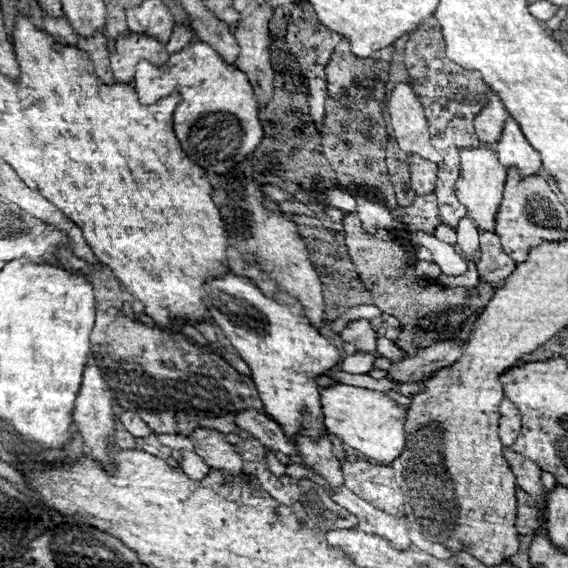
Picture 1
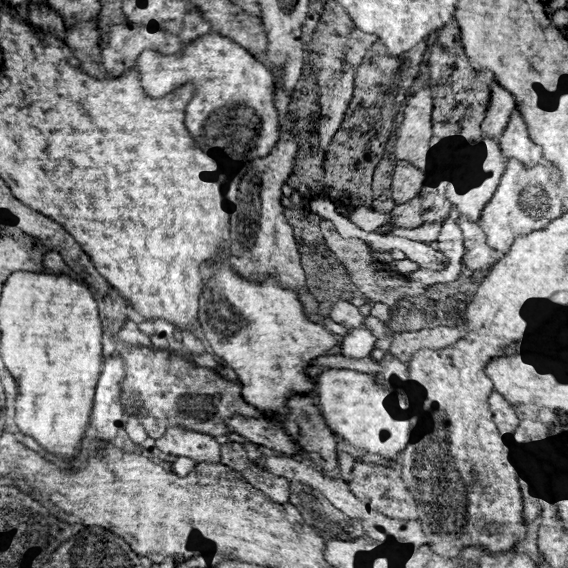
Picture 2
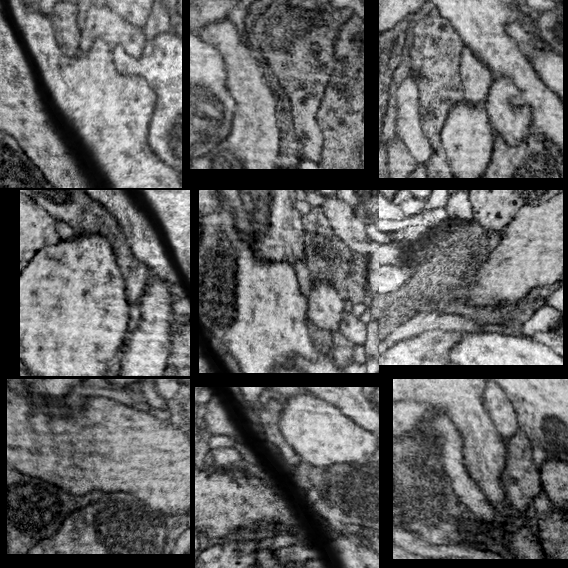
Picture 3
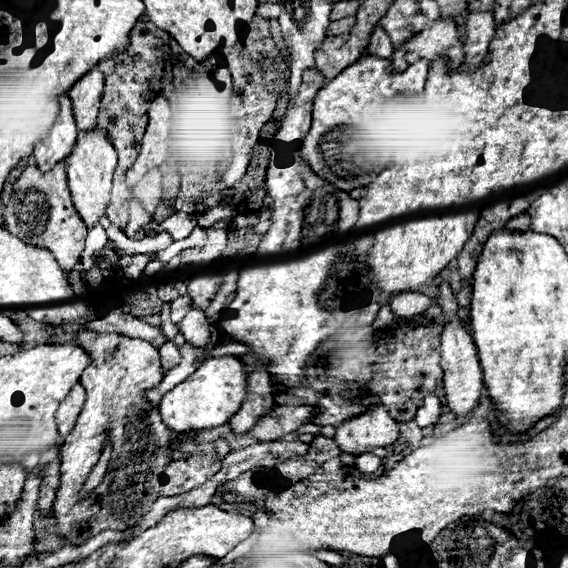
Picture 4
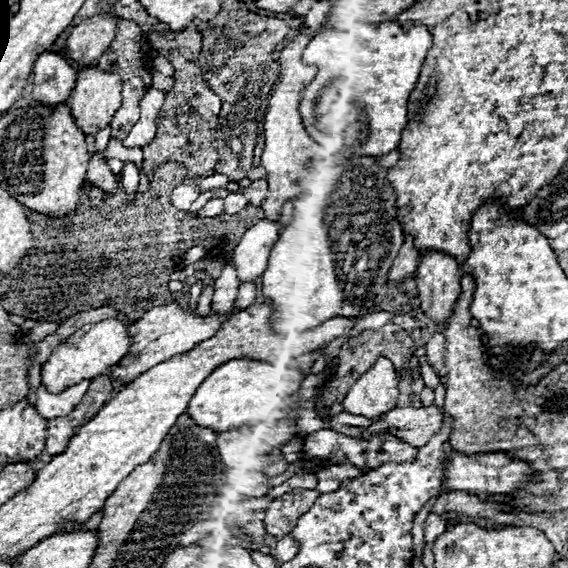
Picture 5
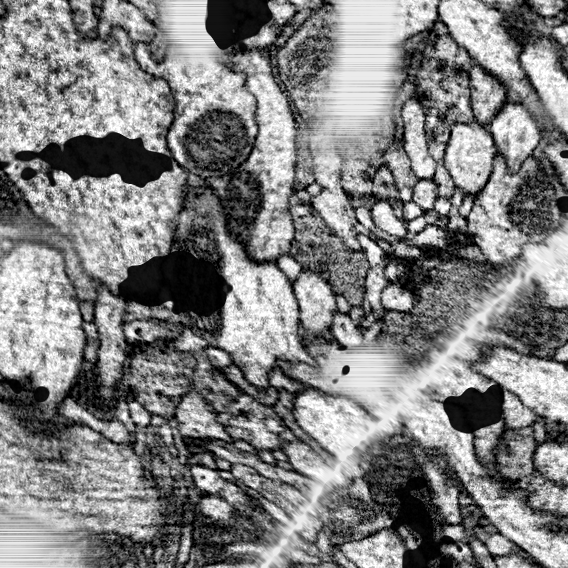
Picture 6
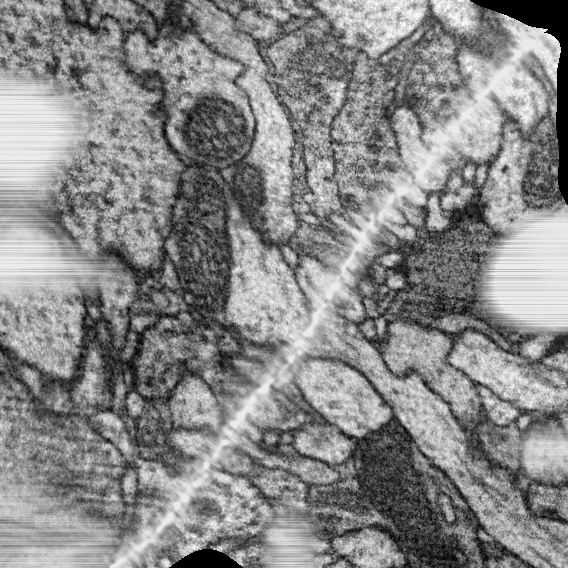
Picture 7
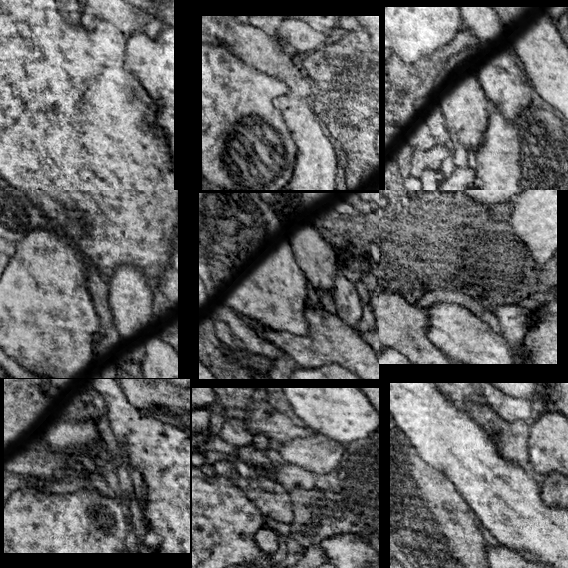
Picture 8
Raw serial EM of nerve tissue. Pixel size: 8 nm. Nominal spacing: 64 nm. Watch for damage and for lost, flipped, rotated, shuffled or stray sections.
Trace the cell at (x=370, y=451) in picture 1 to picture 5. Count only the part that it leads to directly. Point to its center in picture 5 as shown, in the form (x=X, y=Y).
(x=235, y=393)

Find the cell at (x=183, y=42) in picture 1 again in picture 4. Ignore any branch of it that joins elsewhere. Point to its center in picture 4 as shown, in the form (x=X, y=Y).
(x=379, y=45)

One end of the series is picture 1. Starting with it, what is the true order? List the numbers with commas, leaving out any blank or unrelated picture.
1, 2, 4, 3, 6, 7, 8, 5

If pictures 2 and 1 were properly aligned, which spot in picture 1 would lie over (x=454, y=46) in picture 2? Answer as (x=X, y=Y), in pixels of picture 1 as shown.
(x=430, y=43)

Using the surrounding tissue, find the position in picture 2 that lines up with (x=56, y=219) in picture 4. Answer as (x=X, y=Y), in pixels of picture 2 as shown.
(x=511, y=200)

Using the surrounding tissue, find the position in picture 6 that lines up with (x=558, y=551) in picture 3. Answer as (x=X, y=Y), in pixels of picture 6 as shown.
(x=544, y=525)

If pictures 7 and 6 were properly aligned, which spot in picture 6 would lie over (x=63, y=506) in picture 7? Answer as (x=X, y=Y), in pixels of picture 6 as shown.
(x=76, y=505)

